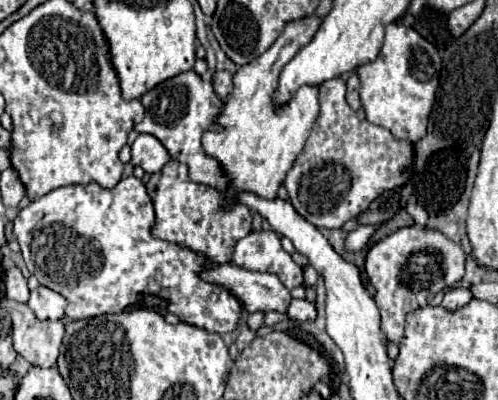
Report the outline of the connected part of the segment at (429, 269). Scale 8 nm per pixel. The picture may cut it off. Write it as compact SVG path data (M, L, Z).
M413 224L375 242L365 256L365 272L375 288L375 302L381 312L381 330L385 340L399 344L403 338L405 316L413 310L425 308L437 292L463 280L465 252L461 244L453 242L443 232Z

